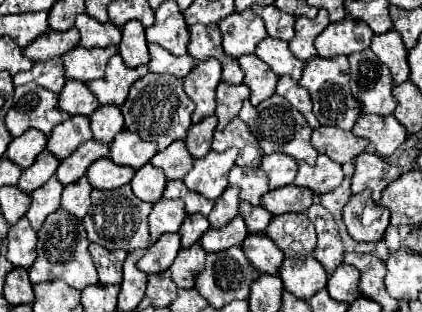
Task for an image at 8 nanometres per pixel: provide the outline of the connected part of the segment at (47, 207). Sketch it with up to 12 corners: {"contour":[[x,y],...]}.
{"contour":[[52,176],[32,192],[26,218],[40,230],[60,208],[64,186]]}

